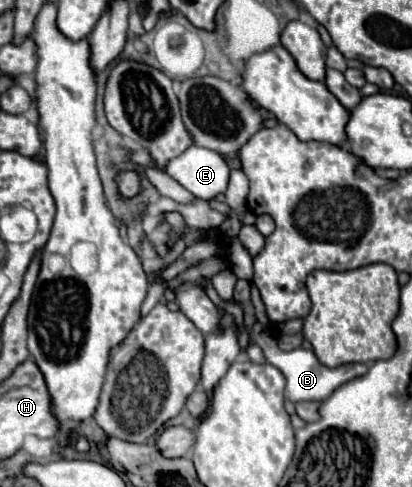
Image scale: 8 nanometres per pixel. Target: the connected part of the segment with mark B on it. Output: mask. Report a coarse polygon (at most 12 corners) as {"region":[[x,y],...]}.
{"region":[[256,323],[252,339],[286,379],[284,397],[326,401],[364,363],[328,369],[312,349],[282,351]]}

